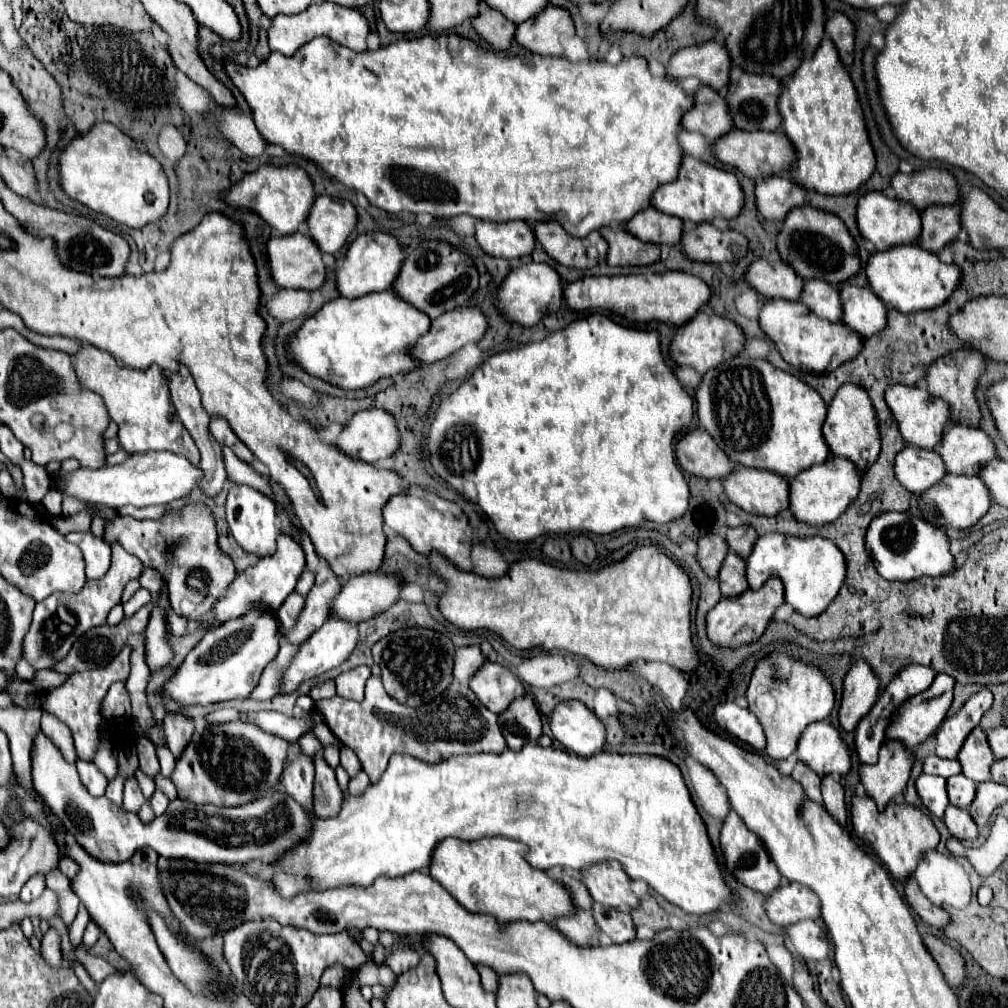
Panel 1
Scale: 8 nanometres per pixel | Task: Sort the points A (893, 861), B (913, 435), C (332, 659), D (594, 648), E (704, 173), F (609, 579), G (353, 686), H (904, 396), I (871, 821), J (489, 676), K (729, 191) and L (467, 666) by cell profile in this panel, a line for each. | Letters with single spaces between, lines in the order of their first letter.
A I
B H
C
D F
E K
G
J
L

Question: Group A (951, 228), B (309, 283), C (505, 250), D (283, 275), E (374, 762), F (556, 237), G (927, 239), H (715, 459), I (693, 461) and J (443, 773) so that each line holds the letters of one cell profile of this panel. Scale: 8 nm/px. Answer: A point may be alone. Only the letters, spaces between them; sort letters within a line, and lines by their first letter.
A G
B D
C
E
F
H I
J

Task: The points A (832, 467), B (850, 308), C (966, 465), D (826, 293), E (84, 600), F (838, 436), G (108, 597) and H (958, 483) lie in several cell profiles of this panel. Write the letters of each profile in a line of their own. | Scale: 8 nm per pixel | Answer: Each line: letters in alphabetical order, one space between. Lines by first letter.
A
B
C
D
E G
F
H

